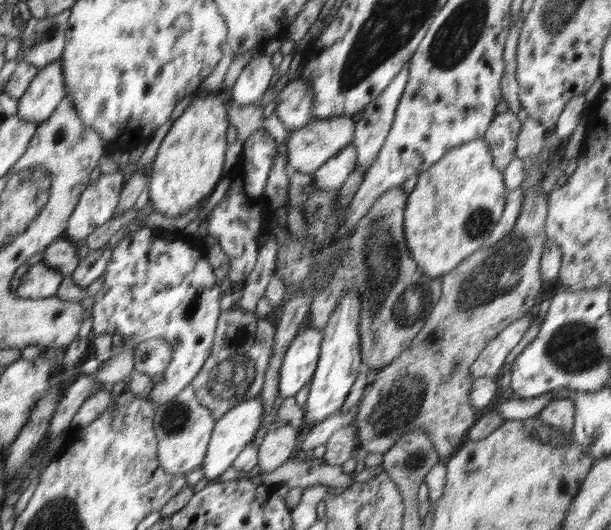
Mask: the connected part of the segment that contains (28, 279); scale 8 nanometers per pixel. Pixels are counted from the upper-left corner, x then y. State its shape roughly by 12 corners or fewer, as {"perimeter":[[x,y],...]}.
{"perimeter":[[39,262],[29,266],[16,292],[21,298],[56,294],[64,276]]}

